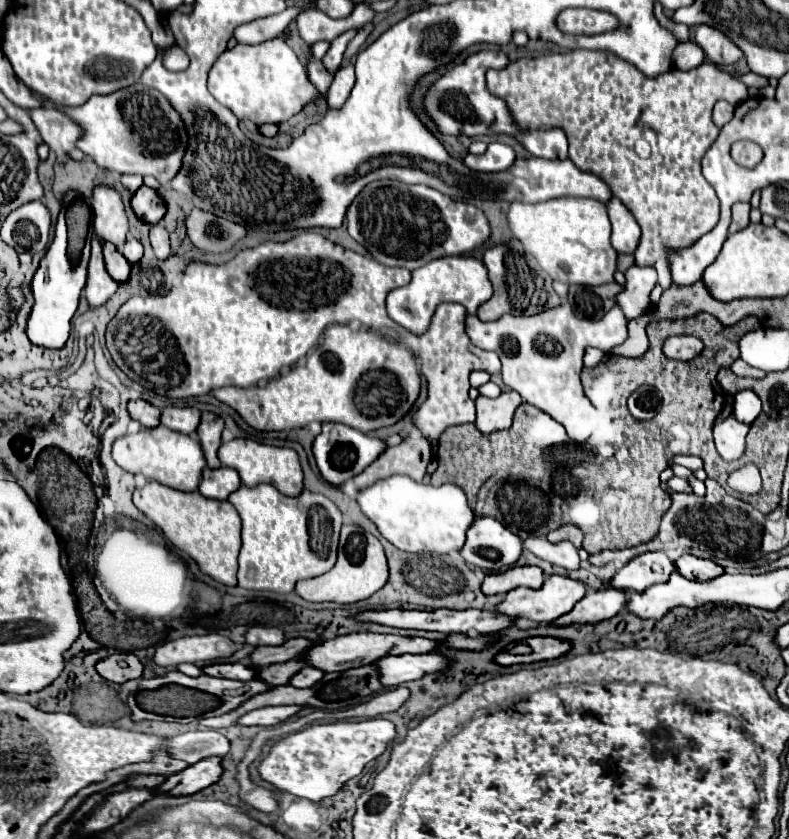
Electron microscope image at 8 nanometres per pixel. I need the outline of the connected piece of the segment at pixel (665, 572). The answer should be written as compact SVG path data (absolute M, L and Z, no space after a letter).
M645 552L627 562L611 580L613 588L645 590L653 584L667 582L675 572L675 562L665 552Z

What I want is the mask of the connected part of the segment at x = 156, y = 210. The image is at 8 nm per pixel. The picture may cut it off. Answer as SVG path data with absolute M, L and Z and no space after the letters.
M141 186L135 196L131 198L131 208L137 218L145 222L159 222L165 214L165 204L161 202L159 194L147 186Z

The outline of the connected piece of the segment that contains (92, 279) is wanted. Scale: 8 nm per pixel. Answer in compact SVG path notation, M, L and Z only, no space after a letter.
M97 240L91 242L91 258L89 258L89 272L87 284L83 288L83 296L89 302L89 308L101 308L113 294L117 292L117 284L109 278L101 254L101 244Z

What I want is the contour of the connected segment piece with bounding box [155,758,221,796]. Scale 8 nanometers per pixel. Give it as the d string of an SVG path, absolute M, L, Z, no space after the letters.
M205 758L197 766L185 768L181 774L169 776L155 794L167 796L191 796L211 784L215 784L221 776L221 760L219 758Z

